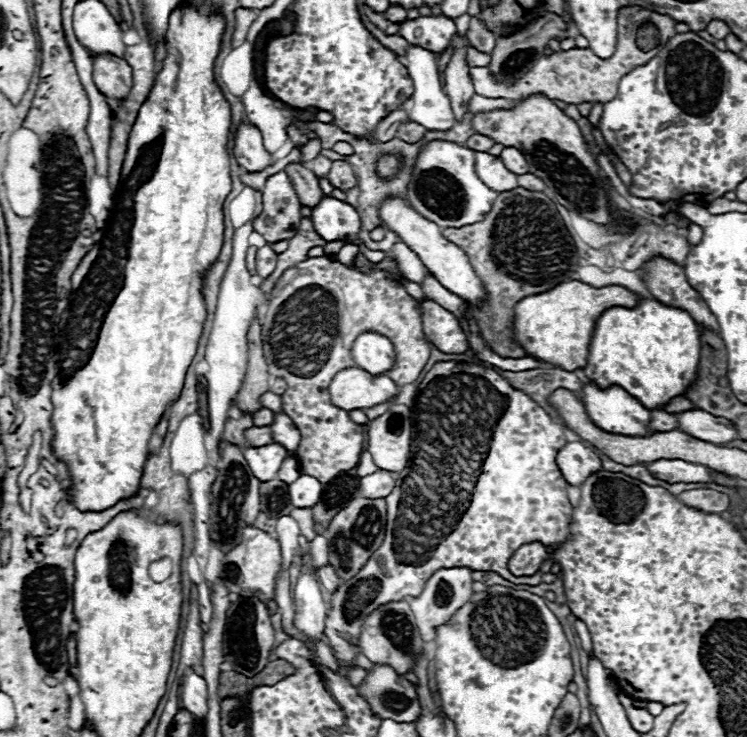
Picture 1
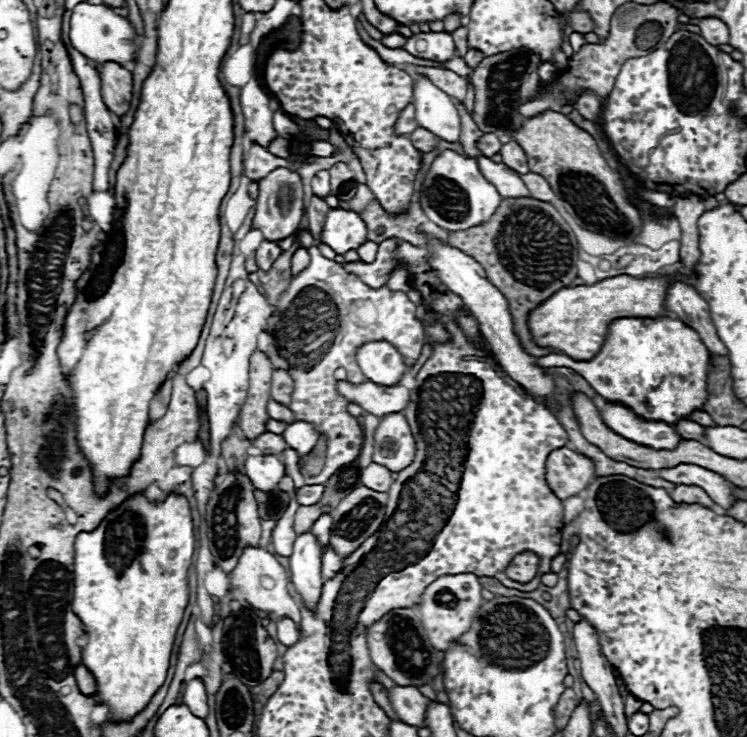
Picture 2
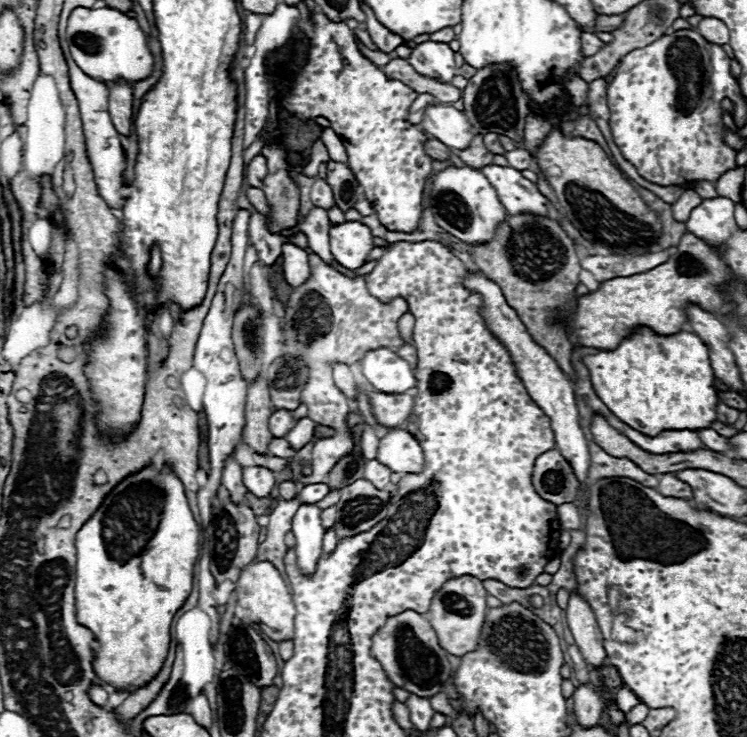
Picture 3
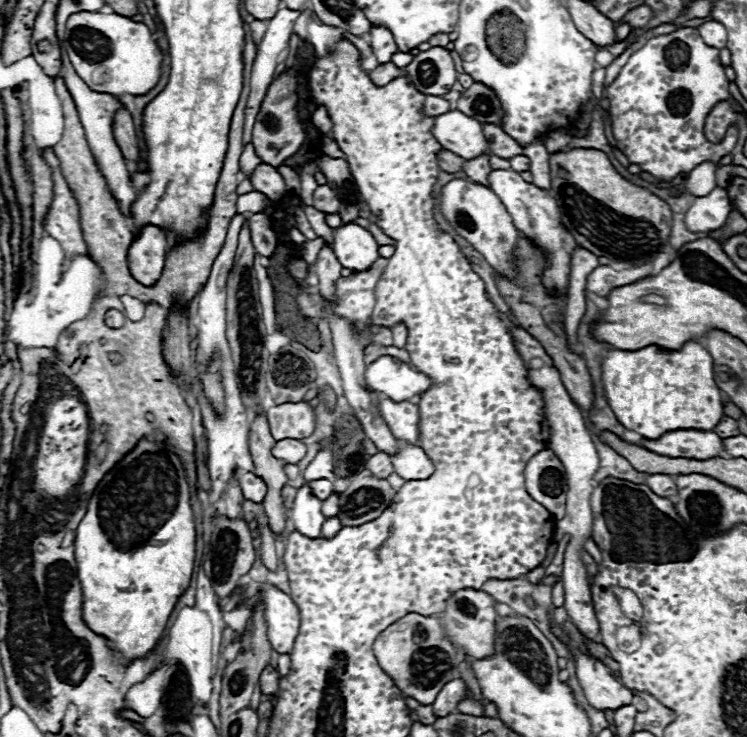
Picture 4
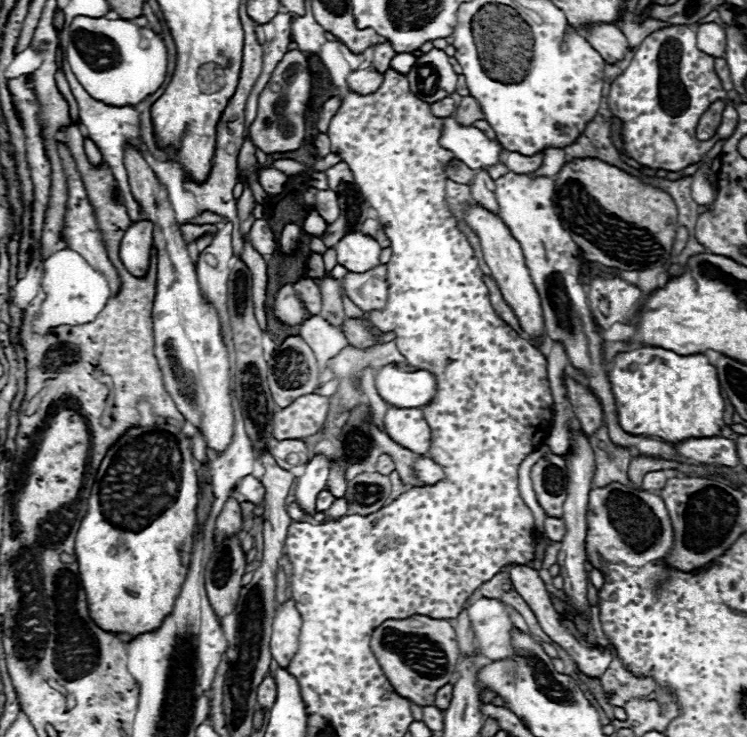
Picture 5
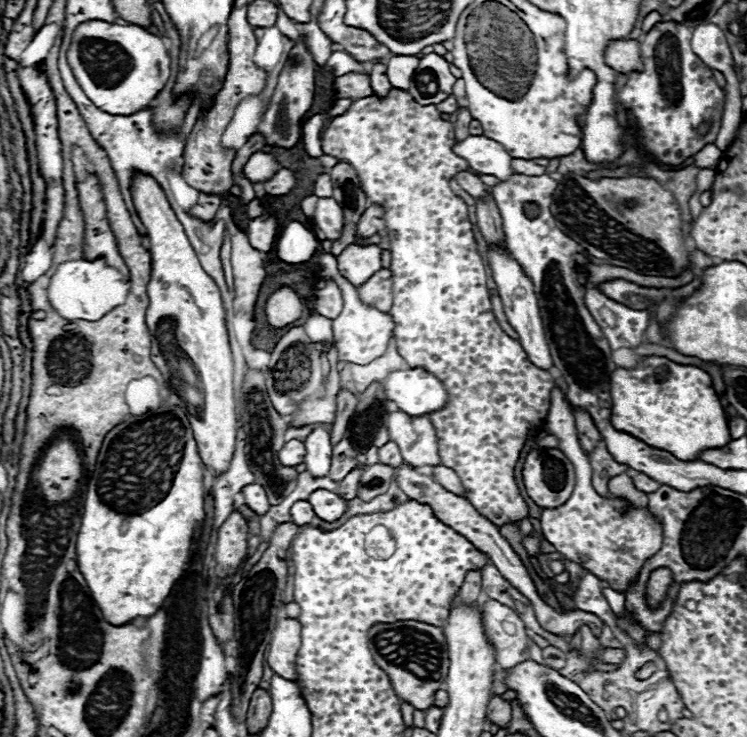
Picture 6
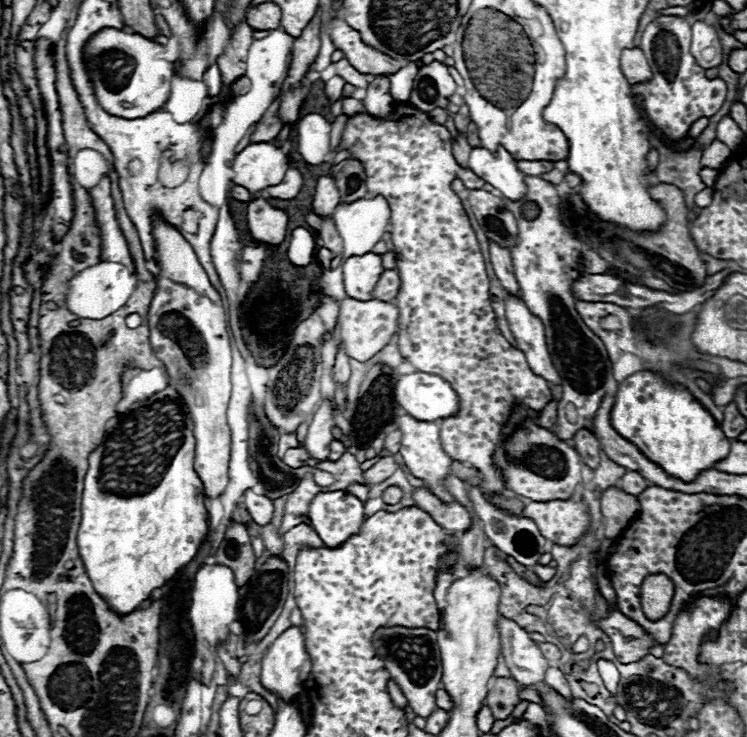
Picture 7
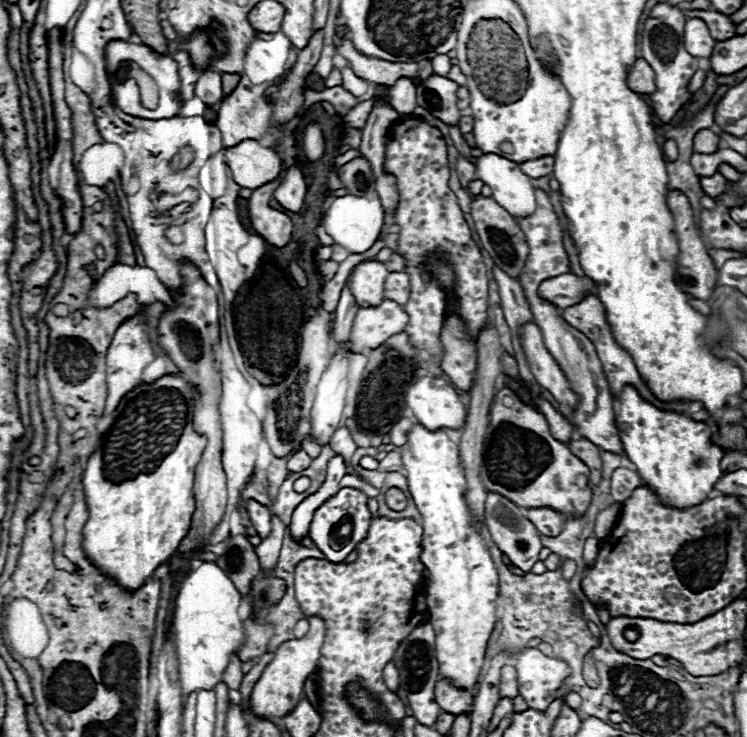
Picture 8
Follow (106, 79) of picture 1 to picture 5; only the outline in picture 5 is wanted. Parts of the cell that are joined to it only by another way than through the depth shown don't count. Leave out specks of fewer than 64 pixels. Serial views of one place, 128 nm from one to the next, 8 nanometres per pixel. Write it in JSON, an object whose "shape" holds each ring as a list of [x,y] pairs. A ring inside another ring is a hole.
{"shape":[[[126,144],[124,148],[124,166],[128,170],[128,184],[136,198],[136,202],[142,206],[142,210],[148,212],[150,222],[154,224],[154,248],[158,250],[158,284],[156,284],[156,300],[152,308],[152,320],[154,320],[154,356],[158,360],[158,366],[164,376],[164,386],[172,400],[176,402],[178,410],[184,414],[184,418],[200,428],[204,432],[204,438],[208,442],[208,448],[216,452],[224,452],[226,446],[232,440],[234,432],[234,410],[232,410],[232,394],[230,394],[230,362],[228,362],[228,350],[222,340],[220,332],[220,320],[216,316],[216,310],[204,302],[198,286],[196,268],[192,264],[192,258],[184,246],[184,240],[180,236],[180,228],[174,220],[174,212],[168,200],[166,186],[156,178],[152,168],[146,164],[140,150],[132,144]]]}

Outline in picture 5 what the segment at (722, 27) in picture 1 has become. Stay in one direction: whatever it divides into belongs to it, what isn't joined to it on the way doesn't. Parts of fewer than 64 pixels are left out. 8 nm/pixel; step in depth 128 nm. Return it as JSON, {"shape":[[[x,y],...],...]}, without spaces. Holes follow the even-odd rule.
{"shape":[[[714,22],[702,24],[696,30],[696,46],[702,52],[706,52],[714,58],[724,56],[724,52],[726,52],[726,32],[724,32],[724,28],[714,24]]]}

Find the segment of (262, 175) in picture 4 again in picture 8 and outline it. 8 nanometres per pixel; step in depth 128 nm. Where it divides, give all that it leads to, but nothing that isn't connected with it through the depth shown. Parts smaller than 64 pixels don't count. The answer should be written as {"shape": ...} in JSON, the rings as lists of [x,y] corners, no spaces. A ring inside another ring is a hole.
{"shape":[[[292,166],[286,170],[284,180],[278,184],[278,188],[274,190],[274,198],[280,202],[280,206],[284,206],[286,210],[298,212],[304,204],[304,196],[306,196],[306,182],[302,172]]]}

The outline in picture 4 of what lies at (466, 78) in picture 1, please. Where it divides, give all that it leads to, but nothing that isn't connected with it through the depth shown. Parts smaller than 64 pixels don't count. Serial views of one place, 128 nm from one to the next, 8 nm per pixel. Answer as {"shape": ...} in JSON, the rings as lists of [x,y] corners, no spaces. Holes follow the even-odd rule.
{"shape":[[[480,154],[478,158],[472,160],[464,160],[464,172],[470,180],[480,182],[484,186],[488,186],[488,174],[490,174],[490,154]]]}

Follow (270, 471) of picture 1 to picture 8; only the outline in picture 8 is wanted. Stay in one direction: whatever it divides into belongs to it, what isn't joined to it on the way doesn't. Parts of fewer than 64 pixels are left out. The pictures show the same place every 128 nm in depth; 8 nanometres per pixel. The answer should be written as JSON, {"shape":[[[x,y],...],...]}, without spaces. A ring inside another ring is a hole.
{"shape":[[[248,500],[246,502],[246,510],[250,514],[250,520],[252,520],[252,526],[256,528],[256,532],[266,538],[270,534],[270,520],[272,520],[272,512],[268,506],[256,502],[256,500]]]}

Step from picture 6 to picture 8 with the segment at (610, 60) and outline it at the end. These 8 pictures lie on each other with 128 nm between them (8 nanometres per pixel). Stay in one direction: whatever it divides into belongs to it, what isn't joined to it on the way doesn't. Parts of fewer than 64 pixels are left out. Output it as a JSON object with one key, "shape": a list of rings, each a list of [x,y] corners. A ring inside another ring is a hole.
{"shape":[[[638,58],[634,62],[634,66],[630,68],[630,88],[638,94],[652,94],[656,90],[656,84],[654,84],[654,70],[650,70],[650,64],[644,60],[644,58]]]}

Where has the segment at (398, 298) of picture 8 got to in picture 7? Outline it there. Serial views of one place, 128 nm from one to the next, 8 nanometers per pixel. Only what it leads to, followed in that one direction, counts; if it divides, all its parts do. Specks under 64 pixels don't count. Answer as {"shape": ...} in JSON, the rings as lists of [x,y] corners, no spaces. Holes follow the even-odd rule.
{"shape":[[[384,270],[382,278],[376,282],[372,290],[372,298],[378,298],[382,302],[392,302],[400,290],[400,276],[396,270]]]}

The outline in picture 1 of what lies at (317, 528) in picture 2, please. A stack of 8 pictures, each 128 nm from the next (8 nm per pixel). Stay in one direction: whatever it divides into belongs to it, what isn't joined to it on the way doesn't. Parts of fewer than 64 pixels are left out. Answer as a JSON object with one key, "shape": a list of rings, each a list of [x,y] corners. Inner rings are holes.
{"shape":[[[318,534],[310,542],[310,558],[312,558],[312,566],[316,570],[328,564],[328,542],[326,542],[326,538],[322,534]]]}

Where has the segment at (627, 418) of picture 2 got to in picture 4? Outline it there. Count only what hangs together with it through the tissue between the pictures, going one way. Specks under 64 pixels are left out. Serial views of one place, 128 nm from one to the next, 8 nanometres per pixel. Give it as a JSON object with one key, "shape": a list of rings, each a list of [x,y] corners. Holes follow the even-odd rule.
{"shape":[[[672,430],[656,440],[642,438],[642,446],[656,454],[670,454],[670,458],[724,456],[722,438],[714,432],[702,432],[702,430]]]}

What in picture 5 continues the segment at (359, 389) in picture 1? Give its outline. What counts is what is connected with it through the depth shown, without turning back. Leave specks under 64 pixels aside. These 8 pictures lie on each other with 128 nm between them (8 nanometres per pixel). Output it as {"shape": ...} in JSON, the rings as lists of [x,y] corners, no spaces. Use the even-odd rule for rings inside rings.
{"shape":[[[390,406],[384,416],[384,428],[394,442],[418,456],[424,456],[430,448],[430,428],[420,408]]]}

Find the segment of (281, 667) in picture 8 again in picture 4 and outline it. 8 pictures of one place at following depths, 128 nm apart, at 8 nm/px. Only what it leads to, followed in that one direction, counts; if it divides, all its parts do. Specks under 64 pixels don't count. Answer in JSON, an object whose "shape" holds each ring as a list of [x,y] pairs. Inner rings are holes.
{"shape":[[[268,584],[262,588],[262,600],[266,610],[268,638],[276,652],[290,654],[300,628],[300,614],[294,600],[280,588]]]}

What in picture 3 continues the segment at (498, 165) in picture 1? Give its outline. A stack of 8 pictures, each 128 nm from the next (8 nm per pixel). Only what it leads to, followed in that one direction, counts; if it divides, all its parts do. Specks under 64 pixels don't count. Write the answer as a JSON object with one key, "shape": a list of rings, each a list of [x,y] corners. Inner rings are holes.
{"shape":[[[484,166],[482,172],[486,178],[490,178],[490,184],[494,186],[500,202],[508,210],[508,214],[518,214],[518,212],[532,212],[546,216],[550,210],[550,202],[546,196],[540,194],[540,190],[522,178],[522,174],[510,166]]]}

